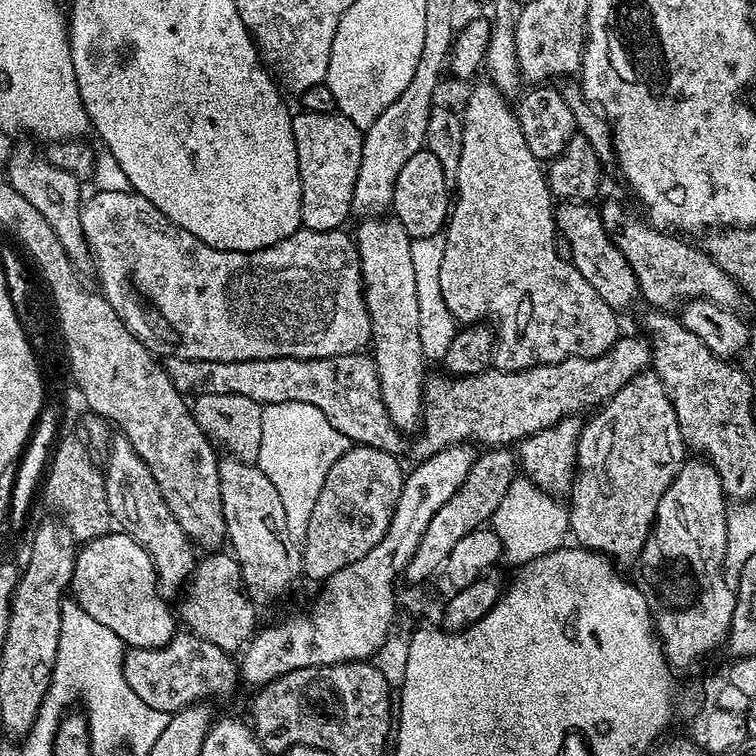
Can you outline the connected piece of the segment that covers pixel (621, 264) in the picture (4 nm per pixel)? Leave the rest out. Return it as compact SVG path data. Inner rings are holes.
M564 202L556 208L556 227L559 235L571 248L568 257L575 269L586 278L607 305L615 312L630 307L640 298L640 287L630 264L606 234L599 209L588 202Z

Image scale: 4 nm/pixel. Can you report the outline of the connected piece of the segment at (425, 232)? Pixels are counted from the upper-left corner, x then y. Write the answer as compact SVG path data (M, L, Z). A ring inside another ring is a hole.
M421 150L398 170L390 212L395 220L402 222L406 234L413 240L438 236L445 231L450 215L450 176L434 154Z

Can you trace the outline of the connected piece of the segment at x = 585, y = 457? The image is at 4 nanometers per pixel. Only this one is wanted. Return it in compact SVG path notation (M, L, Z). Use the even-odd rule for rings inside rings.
M652 370L640 372L633 380L626 382L614 399L593 416L596 417L589 424L585 423L580 432L576 451L576 482L570 493L572 504L568 508L568 523L579 547L599 552L620 565L631 556L632 559L639 557L644 549L644 543L652 534L652 525L656 523L656 511L662 502L662 494L666 494L670 482L676 477L676 471L686 459L686 445L672 399L668 397L664 383Z

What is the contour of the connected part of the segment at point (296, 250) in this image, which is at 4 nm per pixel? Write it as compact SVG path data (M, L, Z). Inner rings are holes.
M131 190L126 192L102 192L93 191L93 196L83 201L80 217L82 218L82 230L86 234L90 245L90 251L94 257L95 267L100 267L100 280L104 283L103 295L114 306L118 318L126 322L126 330L130 330L143 344L147 344L153 353L161 357L177 356L183 360L201 360L202 362L246 362L247 360L269 360L270 358L334 358L345 356L355 352L364 352L372 342L372 322L368 313L368 306L364 301L364 277L358 271L358 253L356 242L347 231L335 228L329 232L322 230L310 230L300 227L297 232L290 234L282 242L278 242L269 248L263 248L257 252L227 252L218 250L214 246L206 246L194 234L182 230L158 206L151 204L146 198L142 198ZM132 280L136 288L153 304L136 304L132 297Z

